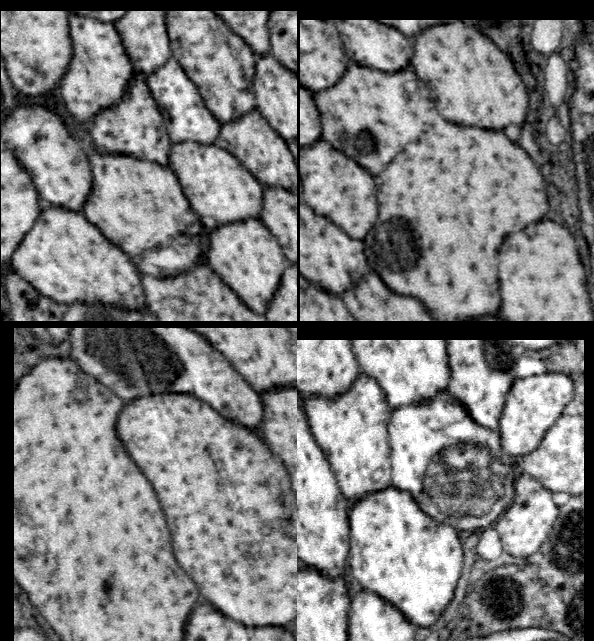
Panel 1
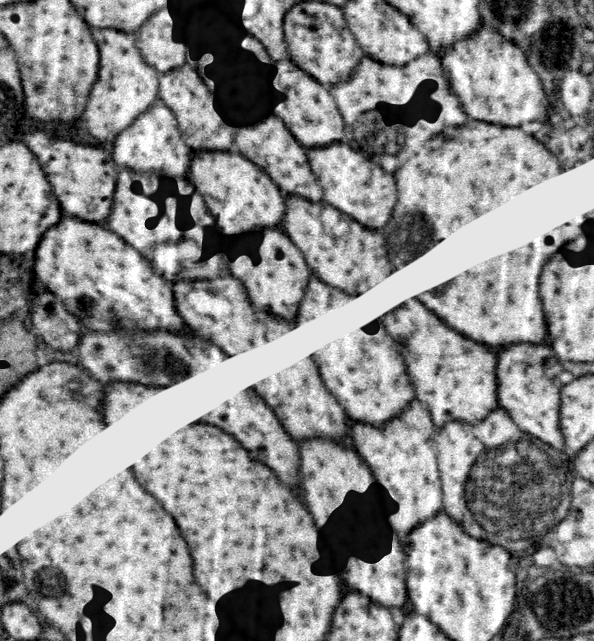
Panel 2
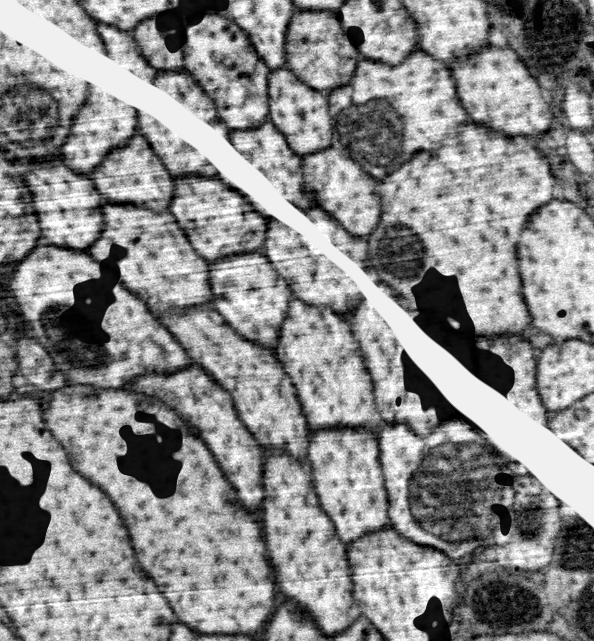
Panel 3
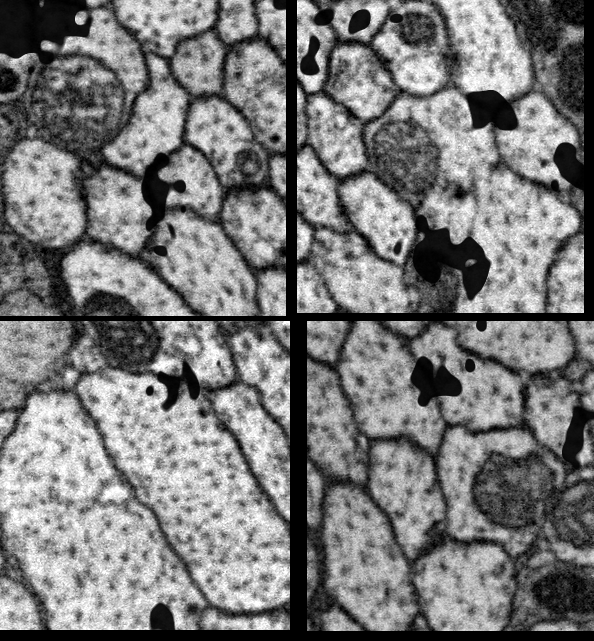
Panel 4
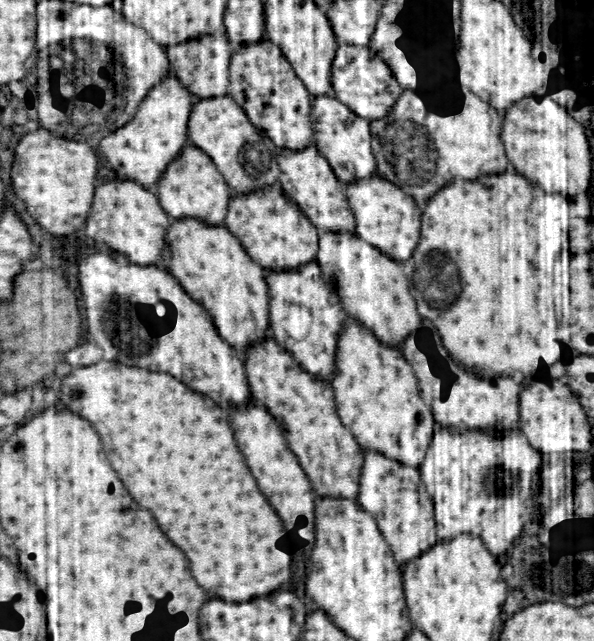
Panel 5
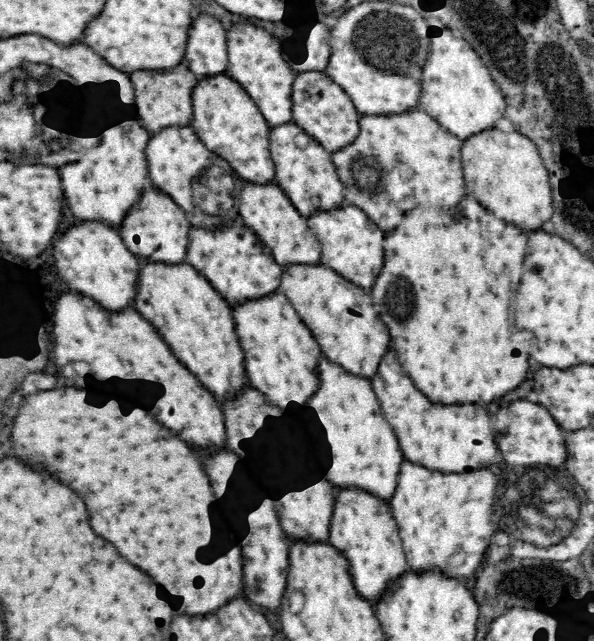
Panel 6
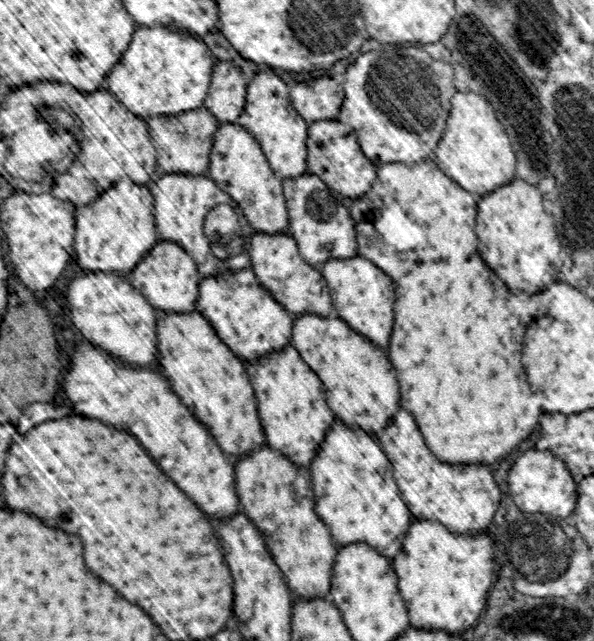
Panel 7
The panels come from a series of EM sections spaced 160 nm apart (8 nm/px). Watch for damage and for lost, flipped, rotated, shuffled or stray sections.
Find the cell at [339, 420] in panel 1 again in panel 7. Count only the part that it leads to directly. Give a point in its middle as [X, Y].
[365, 588]

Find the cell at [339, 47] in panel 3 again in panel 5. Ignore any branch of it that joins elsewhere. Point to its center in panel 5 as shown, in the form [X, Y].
[360, 79]

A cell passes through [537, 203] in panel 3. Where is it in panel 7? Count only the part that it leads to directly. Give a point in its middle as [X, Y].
[458, 340]

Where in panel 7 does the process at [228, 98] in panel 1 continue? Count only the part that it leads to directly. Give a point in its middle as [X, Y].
[237, 165]

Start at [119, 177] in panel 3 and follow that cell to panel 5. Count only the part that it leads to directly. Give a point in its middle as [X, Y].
[193, 186]

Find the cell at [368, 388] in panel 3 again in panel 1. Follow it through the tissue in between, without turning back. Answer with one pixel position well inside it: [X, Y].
[313, 345]

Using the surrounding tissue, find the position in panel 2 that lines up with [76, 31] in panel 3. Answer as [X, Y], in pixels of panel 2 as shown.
[84, 54]

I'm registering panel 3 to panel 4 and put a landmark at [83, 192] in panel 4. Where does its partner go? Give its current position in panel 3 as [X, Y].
[36, 210]

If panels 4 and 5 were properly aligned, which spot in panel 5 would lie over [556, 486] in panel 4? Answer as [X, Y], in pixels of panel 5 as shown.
[543, 470]

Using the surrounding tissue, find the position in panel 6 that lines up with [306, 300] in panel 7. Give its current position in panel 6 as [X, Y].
[299, 266]

